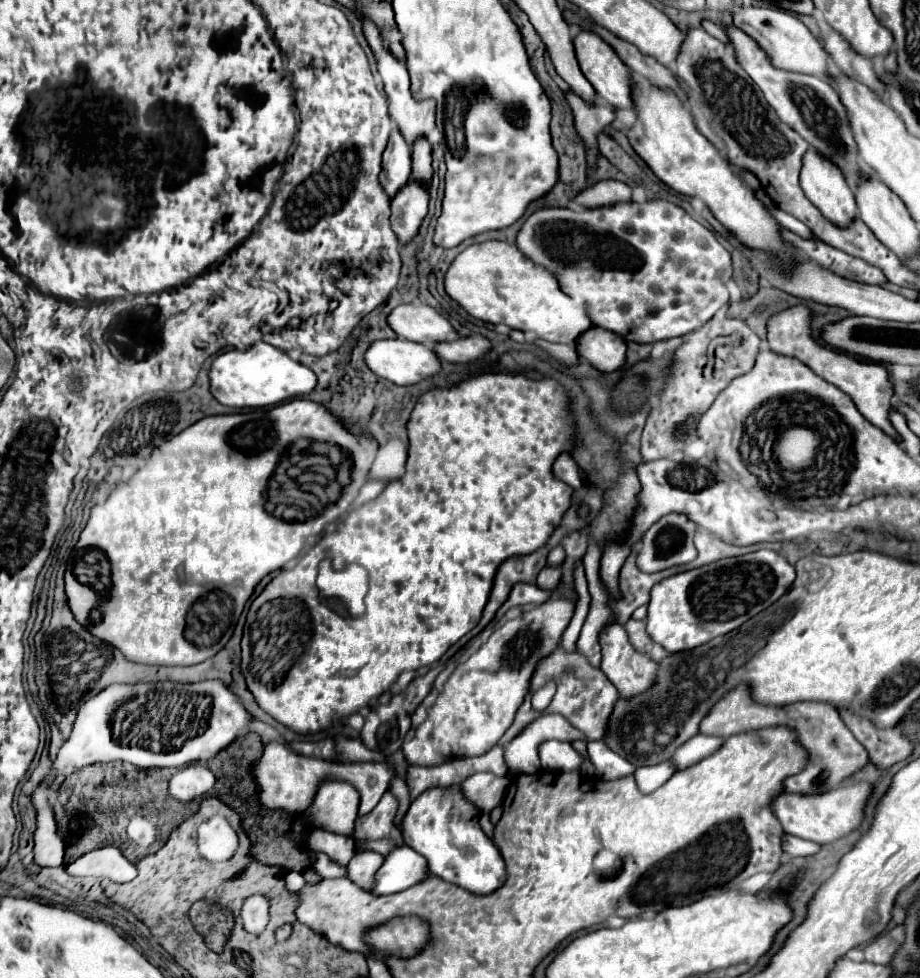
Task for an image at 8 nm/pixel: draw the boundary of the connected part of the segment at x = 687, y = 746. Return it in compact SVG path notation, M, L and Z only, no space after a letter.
M697 734L691 740L687 740L685 744L681 744L681 748L677 748L677 752L673 754L673 762L677 764L677 770L683 770L685 766L693 766L697 762L701 762L703 758L707 758L709 754L717 752L721 748L725 740L719 736L705 736L705 734Z

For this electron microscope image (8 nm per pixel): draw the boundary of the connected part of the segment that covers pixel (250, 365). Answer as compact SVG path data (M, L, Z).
M255 342L245 352L229 350L217 356L209 376L213 396L231 408L273 406L289 398L299 398L301 394L311 394L317 386L317 376L307 366L291 360L281 348L267 342Z

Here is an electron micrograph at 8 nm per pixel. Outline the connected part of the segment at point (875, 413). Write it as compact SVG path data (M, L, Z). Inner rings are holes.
M793 306L785 312L779 312L777 316L773 316L773 320L769 320L767 324L767 346L783 356L791 356L801 360L803 364L807 364L817 376L821 376L823 380L829 380L831 384L835 384L837 388L841 388L845 394L849 394L855 402L855 406L863 412L863 416L875 424L877 428L885 430L887 434L895 436L895 440L899 440L897 432L893 432L893 426L889 424L889 404L893 398L893 388L889 382L889 374L881 364L873 364L873 362L863 362L851 356L843 356L841 352L819 344L813 340L811 330L809 330L809 322L811 322L811 310L805 306Z

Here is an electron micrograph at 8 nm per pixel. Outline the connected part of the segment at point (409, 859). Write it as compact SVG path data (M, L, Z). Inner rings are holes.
M401 846L385 856L383 866L373 876L373 894L393 894L423 880L427 874L427 860L413 848Z

